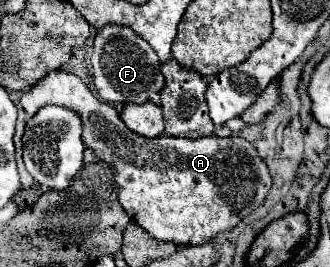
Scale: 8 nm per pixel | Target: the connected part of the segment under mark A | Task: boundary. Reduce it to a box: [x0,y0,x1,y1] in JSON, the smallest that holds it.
[22,71,272,245]

